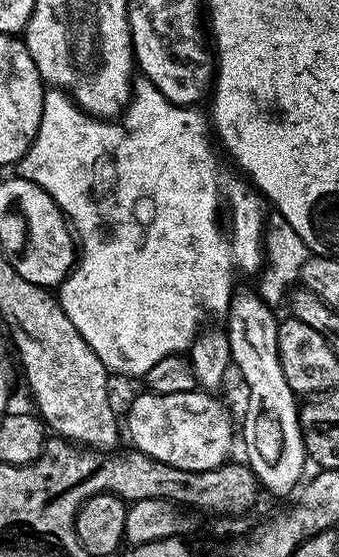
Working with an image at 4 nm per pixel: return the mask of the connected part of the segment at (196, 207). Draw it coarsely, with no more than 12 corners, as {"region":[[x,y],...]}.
{"region":[[44,91],[19,177],[78,243],[60,307],[113,375],[183,355],[265,261],[199,109]]}

